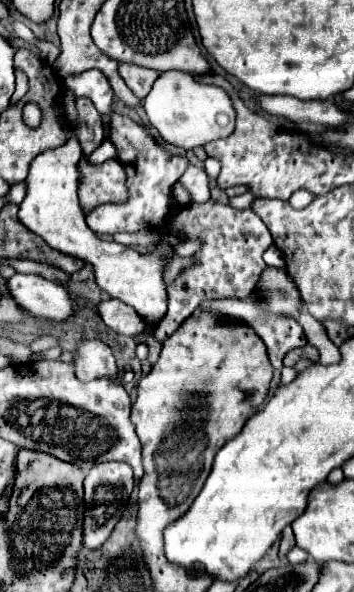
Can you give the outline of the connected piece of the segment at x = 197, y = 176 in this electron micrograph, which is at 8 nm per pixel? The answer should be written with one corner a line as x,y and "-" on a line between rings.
189,166
185,174
179,178
179,182
189,190
193,202
205,202
209,196
209,178
207,172
199,166

